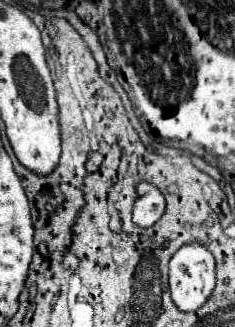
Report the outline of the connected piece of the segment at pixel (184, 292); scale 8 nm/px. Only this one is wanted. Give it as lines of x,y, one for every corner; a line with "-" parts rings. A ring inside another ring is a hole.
198,243
184,245
170,259
170,293
180,311
196,311
210,297
214,279
214,257

